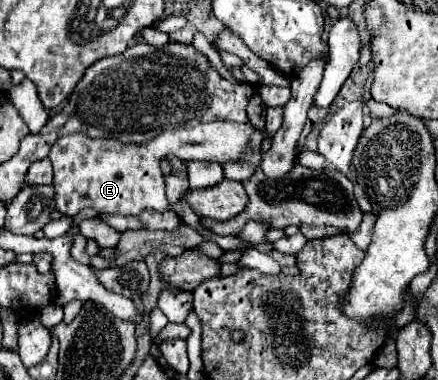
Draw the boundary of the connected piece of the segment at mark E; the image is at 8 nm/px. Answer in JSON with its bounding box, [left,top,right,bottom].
[48,122,264,216]

